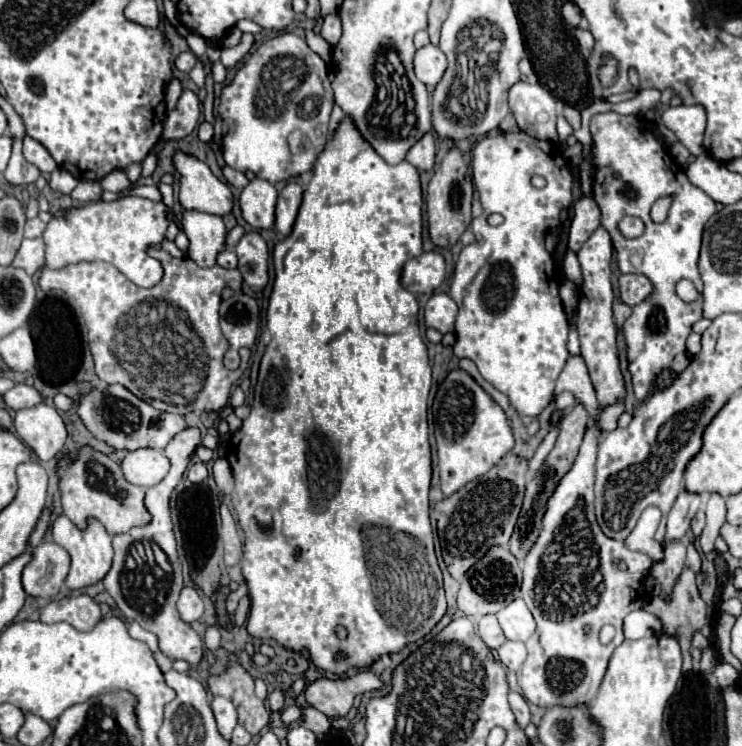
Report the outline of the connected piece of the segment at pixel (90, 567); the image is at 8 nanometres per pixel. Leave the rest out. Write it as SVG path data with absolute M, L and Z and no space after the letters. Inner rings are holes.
M60 516L52 524L52 536L54 536L54 542L60 544L62 548L66 548L72 558L72 568L66 578L66 586L70 590L82 590L86 586L92 586L92 584L104 580L104 576L110 572L112 556L114 556L112 538L106 534L106 530L102 528L102 524L98 520L88 520L88 528L78 530L70 520L66 520L66 516Z

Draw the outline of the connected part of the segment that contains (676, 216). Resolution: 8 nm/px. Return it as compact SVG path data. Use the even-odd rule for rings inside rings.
M604 112L596 114L590 122L590 132L594 140L592 148L592 162L594 162L594 178L592 178L592 196L600 208L602 214L602 226L610 232L618 232L618 222L624 216L638 216L646 224L646 232L640 238L626 240L624 236L612 236L614 248L616 248L616 260L618 268L622 274L634 272L650 278L654 290L652 294L636 304L632 308L630 318L624 322L624 336L626 336L626 346L628 346L628 370L632 374L632 384L634 384L634 394L638 400L644 400L646 394L652 388L654 378L662 372L662 368L670 366L672 358L680 352L686 352L686 340L692 332L692 326L698 318L702 318L702 296L694 302L684 302L676 294L676 282L682 278L688 278L694 282L696 290L702 294L702 280L698 274L698 254L700 254L700 242L702 242L702 232L706 220L716 212L716 202L702 192L698 186L694 186L684 172L680 172L670 158L670 154L664 150L662 142L642 126L640 116L622 116L618 112ZM672 194L672 206L668 210L668 218L662 224L654 224L650 218L650 208L660 196L670 196Z

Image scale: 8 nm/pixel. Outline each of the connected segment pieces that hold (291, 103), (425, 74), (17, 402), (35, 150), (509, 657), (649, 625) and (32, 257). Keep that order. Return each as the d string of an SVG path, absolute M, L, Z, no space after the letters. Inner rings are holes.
M284 32L248 56L238 68L236 76L220 92L218 118L222 120L222 146L224 160L230 168L240 172L254 172L258 178L270 180L272 184L290 180L314 168L318 154L326 146L328 120L334 106L334 94L328 80L326 62L308 48L306 40L292 32Z
M422 46L414 54L414 72L418 80L422 80L426 86L438 84L442 78L442 72L446 70L446 56L438 46Z
M16 384L12 390L4 394L4 402L12 410L22 410L22 408L34 408L44 402L44 396L34 388L26 384Z
M30 136L24 138L24 158L30 164L34 164L42 174L50 174L50 172L54 172L58 168L58 164L50 156L50 152Z
M504 642L498 648L498 656L504 666L508 666L510 670L516 672L526 658L526 646L522 642Z
M646 610L630 612L624 620L624 636L628 640L640 640L648 636L656 636L662 630L662 620L656 614Z
M24 238L12 266L22 268L26 274L34 276L42 268L42 264L44 264L44 242L42 242L42 238L34 238L34 240Z

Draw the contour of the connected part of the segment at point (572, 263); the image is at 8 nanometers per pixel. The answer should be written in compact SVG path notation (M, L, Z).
M566 252L566 258L562 262L562 270L570 282L574 282L576 286L582 286L582 272L580 272L580 262L578 262L576 254Z

